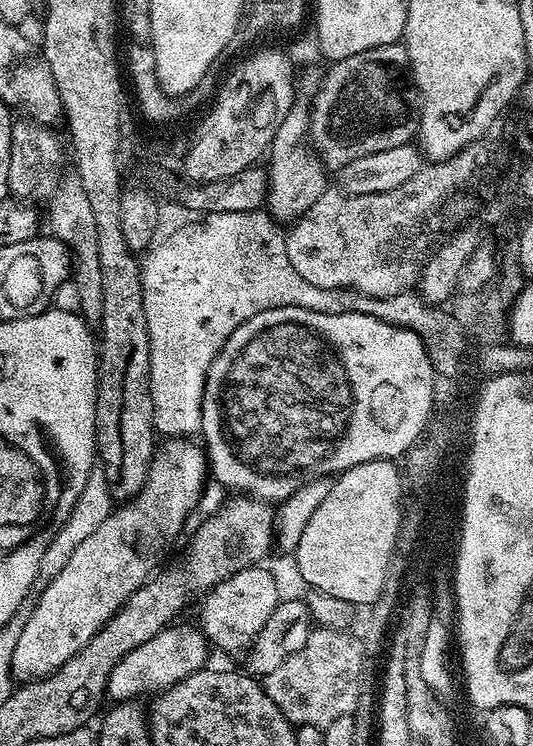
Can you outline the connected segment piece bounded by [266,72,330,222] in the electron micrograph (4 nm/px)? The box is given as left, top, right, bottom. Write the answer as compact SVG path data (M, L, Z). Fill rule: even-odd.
M308 72L298 80L298 95L290 106L286 118L282 118L282 126L278 126L278 134L274 134L270 155L267 157L266 171L268 174L268 198L266 201L266 211L273 220L277 222L295 222L300 217L306 215L310 208L322 198L322 194L329 191L328 172L325 161L319 152L316 151L313 141L310 139L310 101L315 96L318 89L318 76Z

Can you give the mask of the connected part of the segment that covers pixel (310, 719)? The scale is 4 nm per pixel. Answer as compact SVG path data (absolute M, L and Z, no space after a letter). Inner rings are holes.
M313 627L310 638L298 654L293 654L278 666L278 670L270 670L268 676L263 677L262 683L270 702L282 710L282 714L293 726L305 724L318 729L325 729L338 718L352 716L356 703L360 700L360 679L364 676L364 658L366 651L359 635L352 636L351 631L339 632L329 628Z

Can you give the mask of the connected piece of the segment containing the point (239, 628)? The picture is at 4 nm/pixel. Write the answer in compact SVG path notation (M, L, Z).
M253 566L238 570L230 578L215 584L203 593L200 604L200 622L198 628L213 645L224 652L236 656L247 653L256 640L256 635L270 622L276 605L282 599L282 593L276 589L276 576L268 566Z

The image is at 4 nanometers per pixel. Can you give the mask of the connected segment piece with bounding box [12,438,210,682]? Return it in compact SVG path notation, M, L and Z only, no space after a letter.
M168 438L157 447L152 453L152 465L140 493L113 507L106 522L102 522L102 526L98 526L94 534L82 538L82 543L74 549L74 554L70 554L70 562L66 562L66 566L62 566L62 570L58 570L58 574L45 583L48 585L37 598L32 613L23 617L18 642L14 642L13 681L41 680L57 672L90 642L90 638L94 638L94 634L98 634L100 627L128 601L130 594L148 583L153 573L165 563L164 555L171 550L188 515L195 510L196 503L204 492L204 479L209 479L209 476L210 467L205 449L195 439Z

